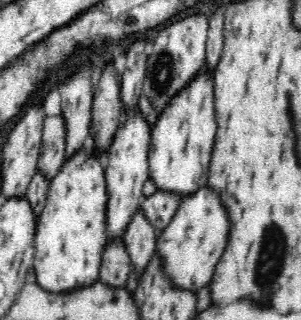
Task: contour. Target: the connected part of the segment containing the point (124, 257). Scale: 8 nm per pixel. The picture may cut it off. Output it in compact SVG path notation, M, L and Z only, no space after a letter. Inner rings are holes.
M121 236L107 240L102 250L99 279L107 287L125 287L132 264Z

